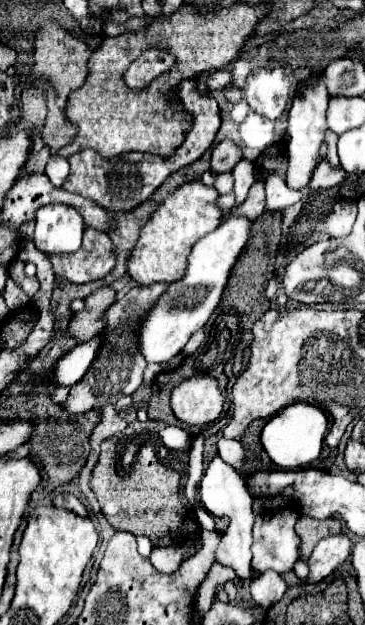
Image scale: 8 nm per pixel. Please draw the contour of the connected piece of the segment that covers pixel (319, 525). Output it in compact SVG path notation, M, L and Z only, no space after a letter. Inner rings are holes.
M300 516L298 520L298 534L302 536L302 556L300 558L310 558L312 550L316 548L316 544L330 536L340 532L340 528L328 528L330 520L318 520L318 518L310 518L310 516Z

